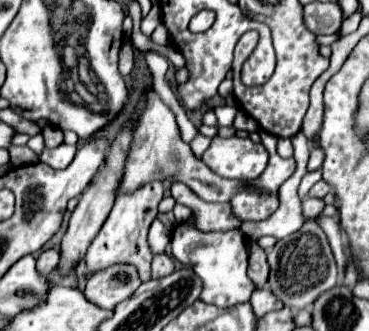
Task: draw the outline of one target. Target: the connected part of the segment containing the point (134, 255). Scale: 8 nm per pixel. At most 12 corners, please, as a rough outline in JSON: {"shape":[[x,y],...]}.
{"shape":[[162,181],[116,197],[86,253],[90,273],[130,263],[152,277],[146,239]]}

